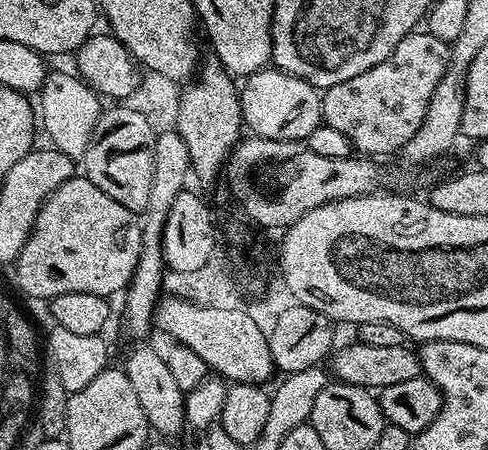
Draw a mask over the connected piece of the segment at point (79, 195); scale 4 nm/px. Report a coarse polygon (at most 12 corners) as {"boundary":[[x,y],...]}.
{"boundary":[[84,175],[18,255],[29,297],[128,289],[141,217]]}

